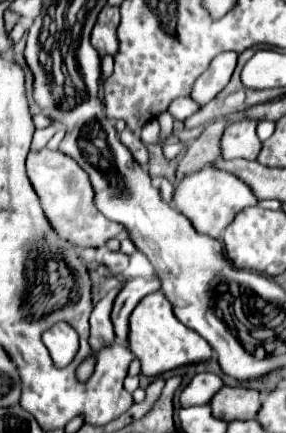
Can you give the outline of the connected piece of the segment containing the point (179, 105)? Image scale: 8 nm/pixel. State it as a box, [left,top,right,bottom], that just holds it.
[169,97,199,121]

